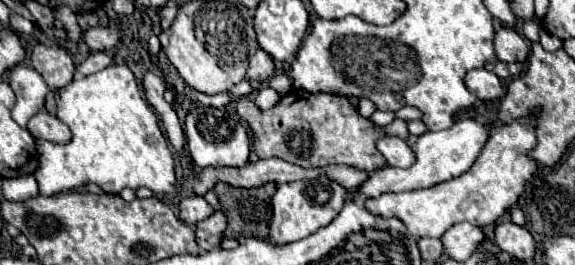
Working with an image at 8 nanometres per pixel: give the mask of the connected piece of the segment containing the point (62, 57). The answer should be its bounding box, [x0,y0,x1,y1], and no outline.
[31,43,75,91]

